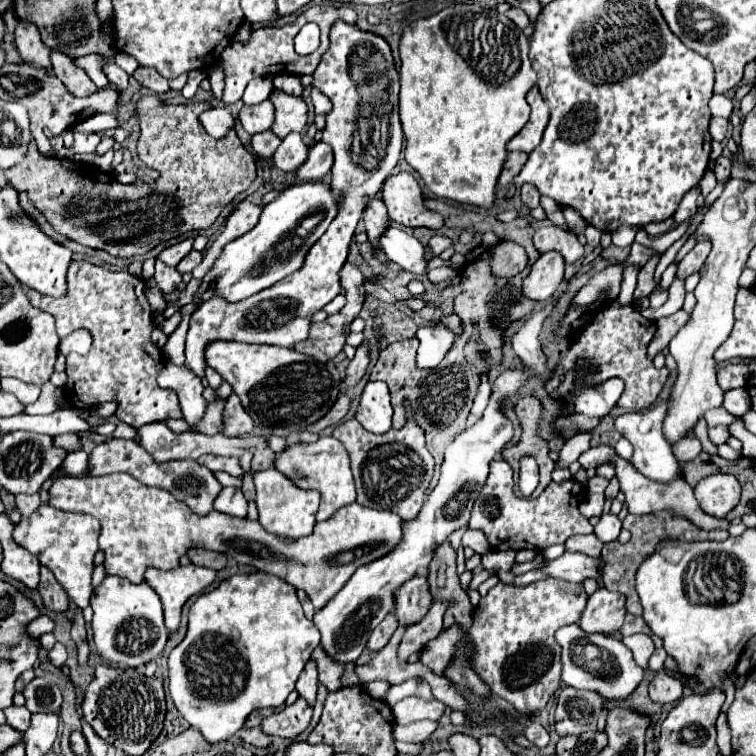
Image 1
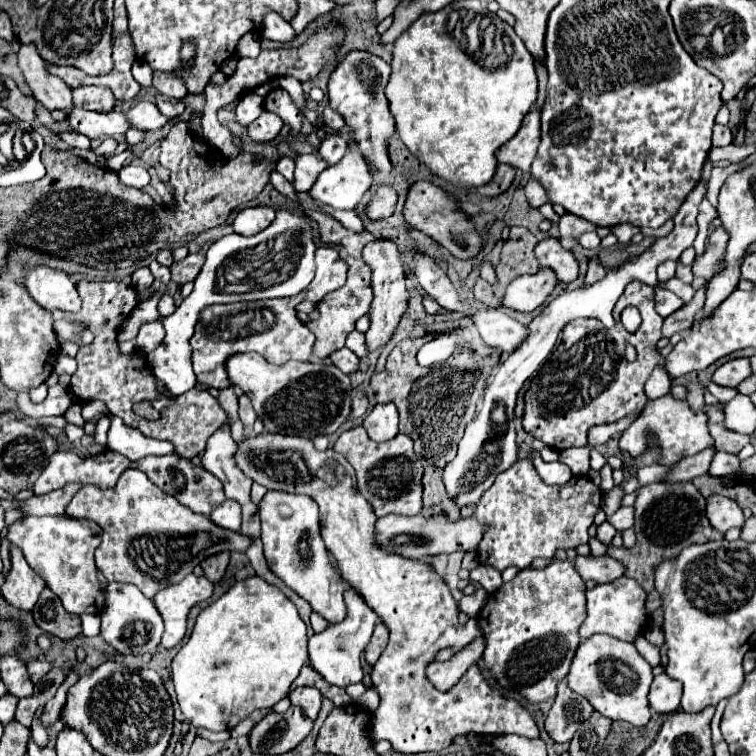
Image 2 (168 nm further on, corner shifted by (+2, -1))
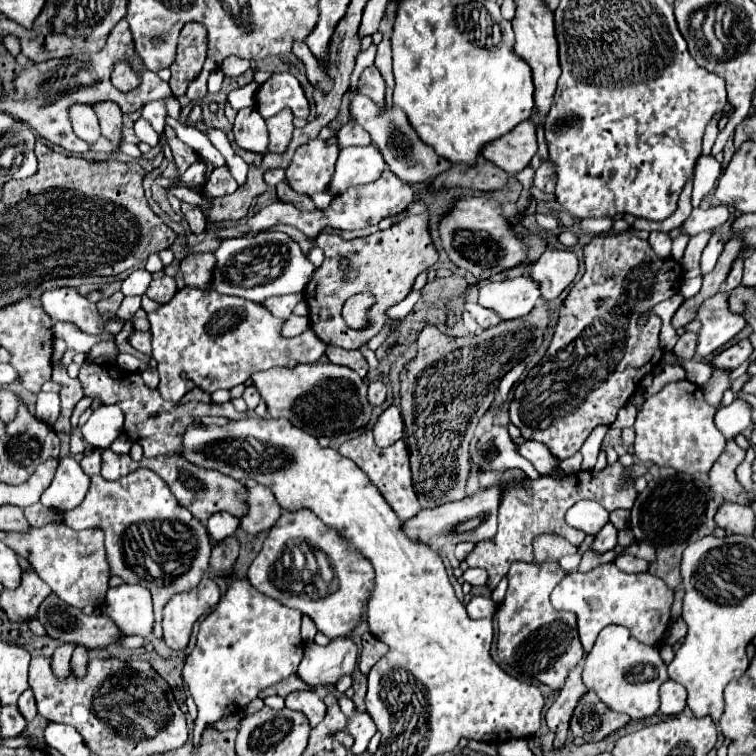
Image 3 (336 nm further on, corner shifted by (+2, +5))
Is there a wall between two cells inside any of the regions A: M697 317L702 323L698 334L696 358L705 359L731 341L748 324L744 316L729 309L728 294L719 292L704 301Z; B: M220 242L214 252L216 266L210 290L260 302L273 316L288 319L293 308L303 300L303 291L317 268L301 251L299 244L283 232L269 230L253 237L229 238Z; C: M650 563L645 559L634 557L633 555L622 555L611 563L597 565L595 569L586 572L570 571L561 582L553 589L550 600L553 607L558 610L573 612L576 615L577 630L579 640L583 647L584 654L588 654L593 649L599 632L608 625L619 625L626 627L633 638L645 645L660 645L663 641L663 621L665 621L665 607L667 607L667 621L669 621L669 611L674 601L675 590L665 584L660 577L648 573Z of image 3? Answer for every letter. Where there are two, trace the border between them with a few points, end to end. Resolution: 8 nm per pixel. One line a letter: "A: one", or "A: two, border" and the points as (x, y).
A: one
B: two, border (302, 293), (277, 294), (259, 301)
C: two, border (614, 561), (619, 569), (626, 572), (647, 572)

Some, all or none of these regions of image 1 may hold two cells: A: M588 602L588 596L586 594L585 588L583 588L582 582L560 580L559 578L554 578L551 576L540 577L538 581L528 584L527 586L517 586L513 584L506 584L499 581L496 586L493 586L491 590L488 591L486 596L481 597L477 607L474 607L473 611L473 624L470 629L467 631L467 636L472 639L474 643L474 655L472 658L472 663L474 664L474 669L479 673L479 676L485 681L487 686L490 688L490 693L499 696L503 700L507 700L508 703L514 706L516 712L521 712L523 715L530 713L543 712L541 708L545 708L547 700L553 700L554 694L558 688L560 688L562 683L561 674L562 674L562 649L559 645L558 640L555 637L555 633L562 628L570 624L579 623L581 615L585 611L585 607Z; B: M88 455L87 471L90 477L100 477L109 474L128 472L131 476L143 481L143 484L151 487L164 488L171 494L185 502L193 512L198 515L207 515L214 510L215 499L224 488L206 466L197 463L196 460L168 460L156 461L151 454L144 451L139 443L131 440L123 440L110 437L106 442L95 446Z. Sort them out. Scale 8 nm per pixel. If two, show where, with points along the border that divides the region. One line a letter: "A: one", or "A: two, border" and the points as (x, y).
A: one
B: one

